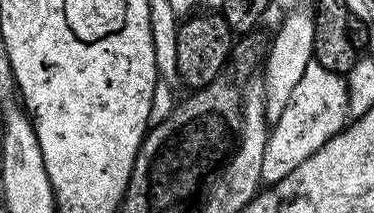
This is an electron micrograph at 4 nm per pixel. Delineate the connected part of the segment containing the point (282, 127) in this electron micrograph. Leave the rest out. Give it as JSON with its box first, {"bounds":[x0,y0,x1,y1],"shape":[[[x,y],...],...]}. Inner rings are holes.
{"bounds":[262,60,349,186],"shape":[[[313,60],[303,71],[297,84],[295,98],[295,111],[288,114],[287,119],[282,119],[271,129],[271,163],[263,167],[262,182],[266,186],[275,184],[279,179],[287,179],[299,163],[311,159],[327,139],[331,139],[339,130],[345,128],[349,111],[349,93],[346,78],[340,73],[327,71],[317,61]]]}

